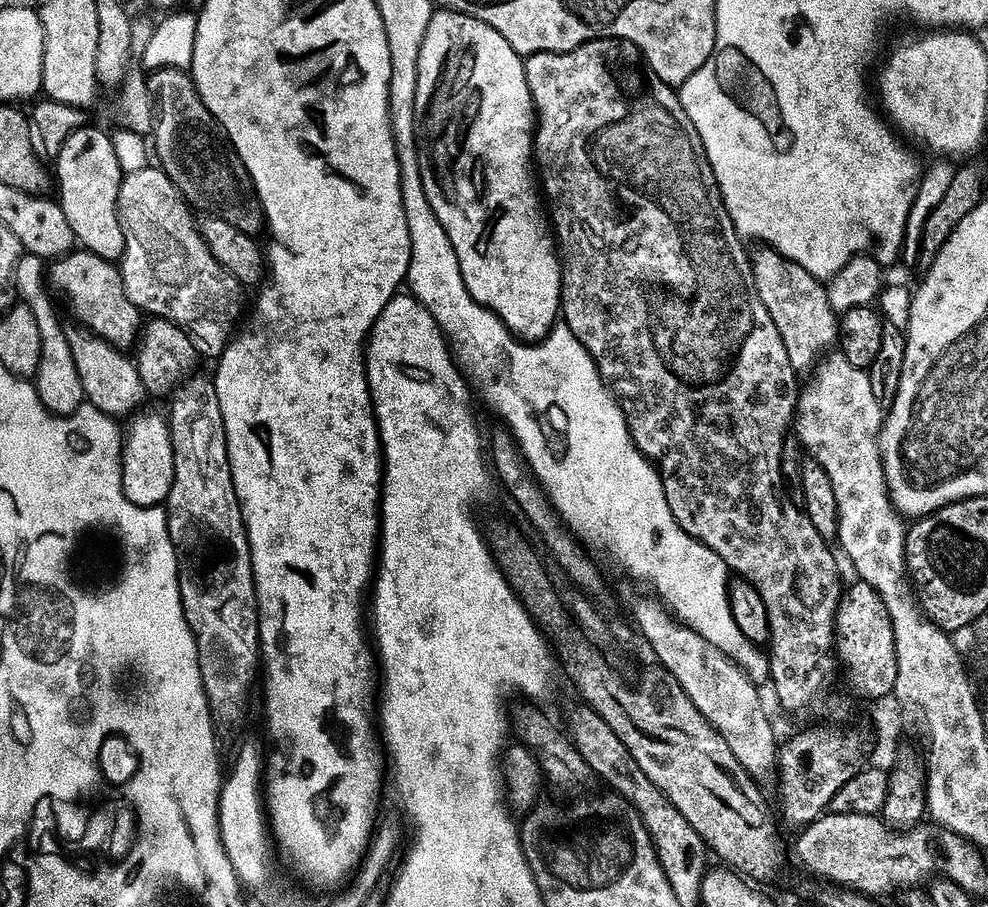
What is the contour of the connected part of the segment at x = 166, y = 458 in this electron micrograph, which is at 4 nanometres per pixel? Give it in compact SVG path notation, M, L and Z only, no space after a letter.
M156 412L145 416L137 415L131 421L132 429L128 432L128 441L123 441L124 450L124 493L130 502L145 506L160 506L167 501L174 486L174 446L172 430L167 419Z

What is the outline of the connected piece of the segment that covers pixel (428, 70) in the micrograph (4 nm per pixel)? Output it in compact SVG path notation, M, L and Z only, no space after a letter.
M440 10L433 15L425 32L425 40L421 44L421 50L414 56L416 72L414 78L418 82L418 98L416 99L417 113L428 115L428 136L432 139L432 160L436 163L436 172L440 175L440 188L448 199L448 204L439 205L436 208L438 222L446 230L450 242L454 246L454 254L458 254L458 266L462 270L462 278L466 282L466 290L470 290L473 298L484 308L489 308L501 325L513 337L524 342L540 342L556 327L562 316L562 305L560 303L560 283L562 282L562 269L558 255L558 244L554 239L553 229L546 219L546 212L540 209L540 196L536 193L538 180L532 177L532 156L534 160L534 137L538 132L538 121L536 118L536 107L532 101L530 88L526 82L526 70L524 69L525 57L520 56L486 22L475 20L473 16L463 16L461 12L453 10Z

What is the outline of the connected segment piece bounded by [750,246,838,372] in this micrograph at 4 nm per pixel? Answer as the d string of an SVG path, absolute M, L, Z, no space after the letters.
M764 246L753 260L751 257L750 280L762 306L770 310L778 334L782 334L791 365L798 372L809 371L838 340L838 314L830 306L827 287L772 246Z

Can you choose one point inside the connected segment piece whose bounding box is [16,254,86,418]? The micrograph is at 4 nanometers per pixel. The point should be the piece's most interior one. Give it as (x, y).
(60, 390)

